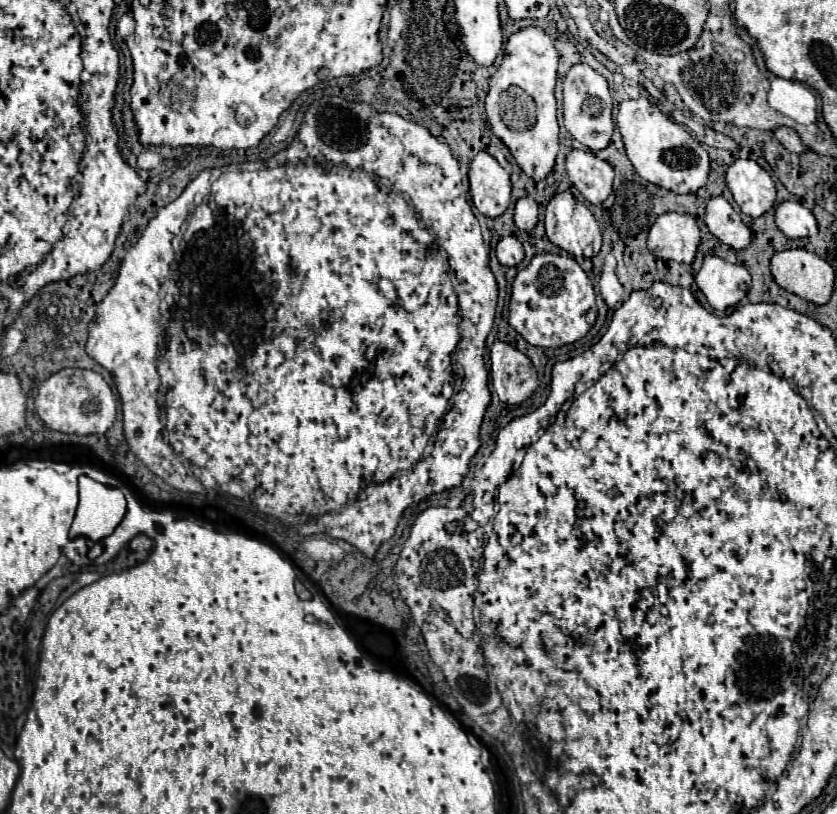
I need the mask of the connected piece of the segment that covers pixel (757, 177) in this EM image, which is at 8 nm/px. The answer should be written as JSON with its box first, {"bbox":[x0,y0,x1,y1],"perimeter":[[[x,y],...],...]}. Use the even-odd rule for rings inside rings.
{"bbox":[726,159,774,217],"perimeter":[[[736,159],[726,171],[726,185],[744,215],[760,217],[774,207],[774,181],[756,161]]]}

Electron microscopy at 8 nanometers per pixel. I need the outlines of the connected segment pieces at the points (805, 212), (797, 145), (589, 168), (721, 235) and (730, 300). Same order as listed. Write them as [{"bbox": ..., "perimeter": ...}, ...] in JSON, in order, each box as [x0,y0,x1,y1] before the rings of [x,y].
[{"bbox":[776,201,818,237],"perimeter":[[[784,201],[776,207],[776,225],[788,237],[812,237],[818,233],[816,217],[802,203]]]},{"bbox":[774,127,808,153],"perimeter":[[[778,127],[776,131],[774,131],[774,135],[776,135],[776,139],[788,149],[788,151],[792,151],[792,153],[806,153],[808,151],[808,147],[802,143],[802,139],[798,137],[798,133],[794,131],[794,129],[790,129],[790,127]]]},{"bbox":[566,149,614,205],"perimeter":[[[574,149],[566,157],[566,173],[586,201],[598,205],[612,193],[614,169],[590,151]]]},{"bbox":[704,197,752,251],"perimeter":[[[724,197],[710,199],[706,207],[704,221],[714,237],[718,237],[724,245],[740,251],[750,245],[752,231],[742,223],[740,215],[732,209],[732,205]]]},{"bbox":[696,255,752,311],"perimeter":[[[706,255],[702,269],[696,275],[696,283],[708,303],[714,309],[724,311],[746,297],[752,279],[744,265],[732,265],[716,255]]]}]

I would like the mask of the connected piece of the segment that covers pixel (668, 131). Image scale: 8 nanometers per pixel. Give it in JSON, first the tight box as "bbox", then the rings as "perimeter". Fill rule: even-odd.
{"bbox":[616,99,710,195],"perimeter":[[[648,99],[622,101],[618,107],[616,125],[620,129],[628,159],[642,179],[678,195],[696,193],[708,183],[710,161],[706,149]]]}

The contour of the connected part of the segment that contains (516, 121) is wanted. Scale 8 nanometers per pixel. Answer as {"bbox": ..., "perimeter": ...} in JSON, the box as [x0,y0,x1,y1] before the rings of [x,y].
{"bbox":[486,27,560,181],"perimeter":[[[528,27],[518,33],[514,33],[506,47],[504,47],[504,59],[490,79],[490,91],[486,95],[486,115],[492,133],[510,149],[520,169],[532,177],[534,181],[542,181],[554,167],[560,139],[558,139],[558,121],[556,121],[556,99],[554,99],[554,87],[556,87],[556,69],[558,69],[558,53],[554,49],[552,39],[544,33],[544,29]]]}

